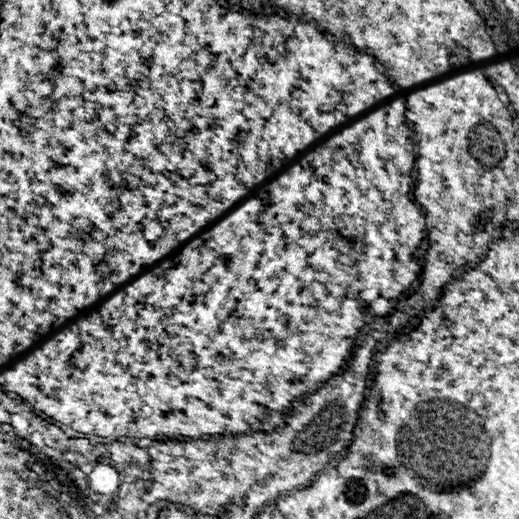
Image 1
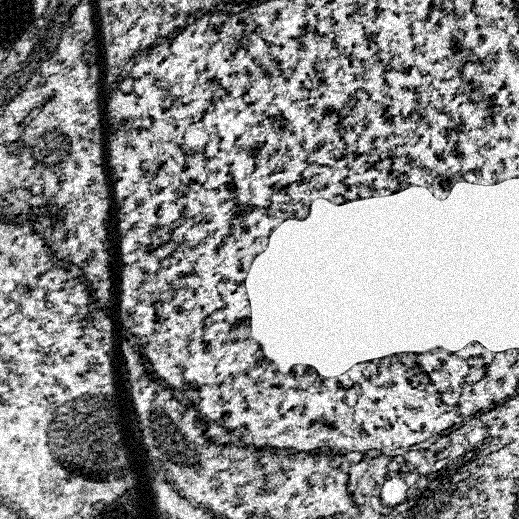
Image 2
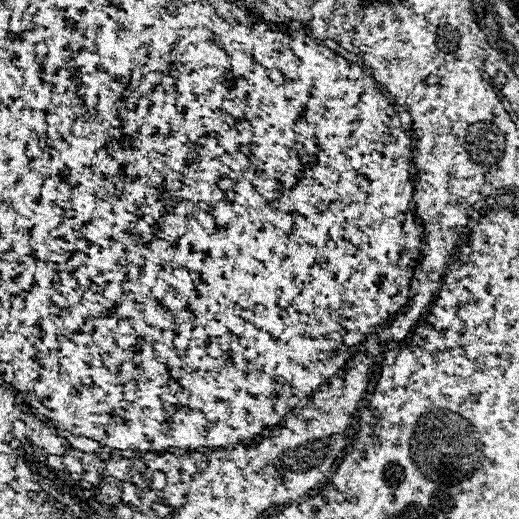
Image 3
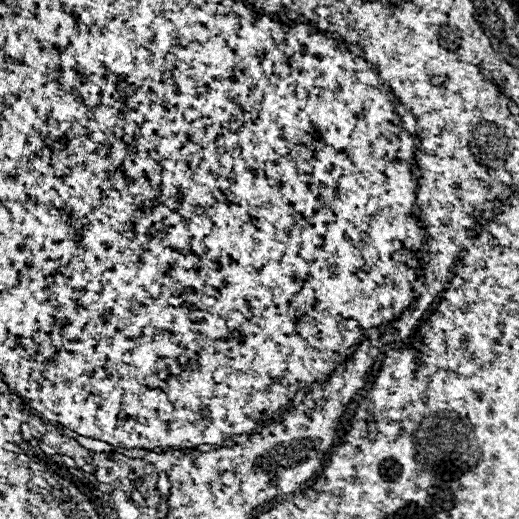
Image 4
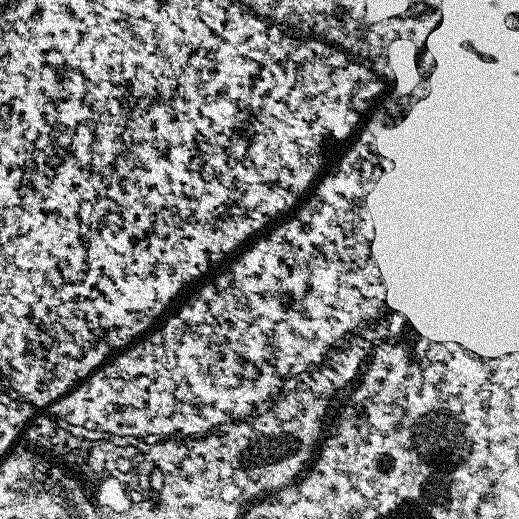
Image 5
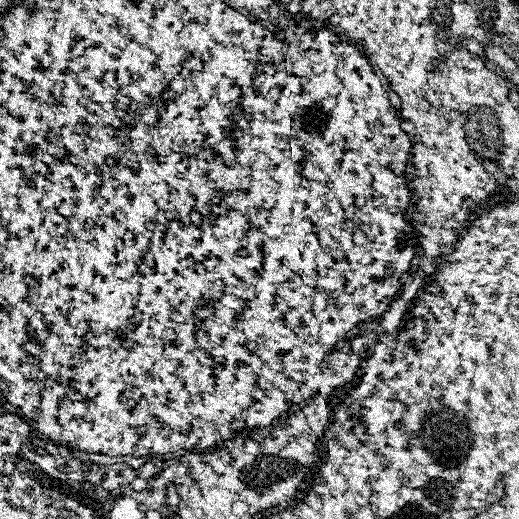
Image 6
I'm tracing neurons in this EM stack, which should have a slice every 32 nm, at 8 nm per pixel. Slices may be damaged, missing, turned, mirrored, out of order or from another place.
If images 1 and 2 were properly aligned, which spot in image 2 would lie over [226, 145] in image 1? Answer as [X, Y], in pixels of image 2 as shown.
[296, 127]

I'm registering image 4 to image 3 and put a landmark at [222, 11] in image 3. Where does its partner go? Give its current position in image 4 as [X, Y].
[224, 7]

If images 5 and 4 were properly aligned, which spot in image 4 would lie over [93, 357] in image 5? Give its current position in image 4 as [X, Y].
[83, 348]

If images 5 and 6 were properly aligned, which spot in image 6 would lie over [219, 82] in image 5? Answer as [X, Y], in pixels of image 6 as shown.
[211, 84]

